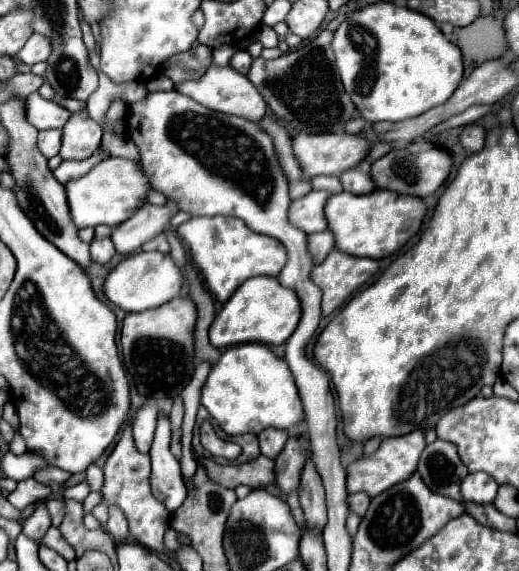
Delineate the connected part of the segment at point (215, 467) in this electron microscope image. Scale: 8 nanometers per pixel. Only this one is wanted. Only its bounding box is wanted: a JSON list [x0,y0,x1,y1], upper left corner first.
[199,455,275,489]

